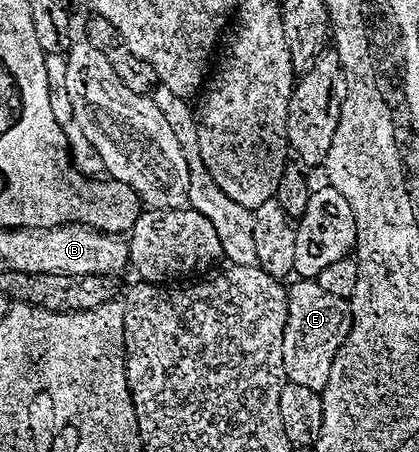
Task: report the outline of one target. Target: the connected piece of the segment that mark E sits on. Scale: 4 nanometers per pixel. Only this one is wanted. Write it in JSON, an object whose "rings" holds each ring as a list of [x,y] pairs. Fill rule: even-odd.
{"rings":[[[297,279],[294,285],[288,286],[289,302],[287,303],[287,323],[283,331],[283,367],[288,380],[300,383],[303,387],[311,387],[318,391],[325,389],[331,375],[331,363],[337,358],[341,346],[349,338],[353,330],[353,311],[350,302],[339,295],[331,295],[323,291],[315,279]]]}

